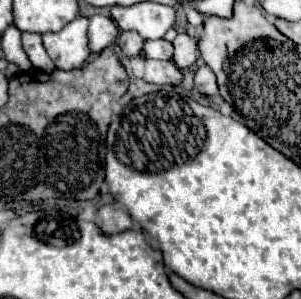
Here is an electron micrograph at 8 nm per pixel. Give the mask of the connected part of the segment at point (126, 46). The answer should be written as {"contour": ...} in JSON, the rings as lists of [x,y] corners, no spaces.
{"contour":[[[128,30],[128,32],[120,32],[120,36],[118,36],[118,46],[120,46],[122,52],[124,52],[126,56],[130,56],[130,58],[140,58],[140,48],[142,48],[142,44],[144,44],[144,40],[140,38],[138,32]]]}

